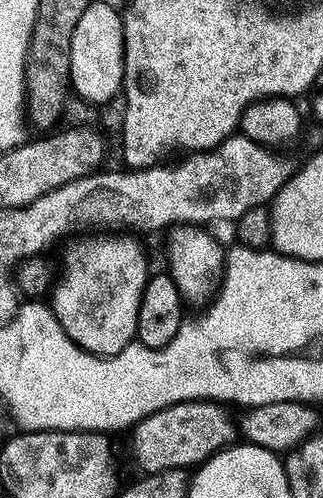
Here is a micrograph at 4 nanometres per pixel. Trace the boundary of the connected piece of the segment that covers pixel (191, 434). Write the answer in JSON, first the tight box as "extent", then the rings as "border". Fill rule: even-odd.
{"extent":[131,400,234,474],"border":[[[207,400],[179,402],[145,416],[131,427],[132,458],[144,474],[157,474],[163,470],[188,470],[208,461],[218,450],[233,441],[234,422],[228,419],[224,408],[214,408]]]}

